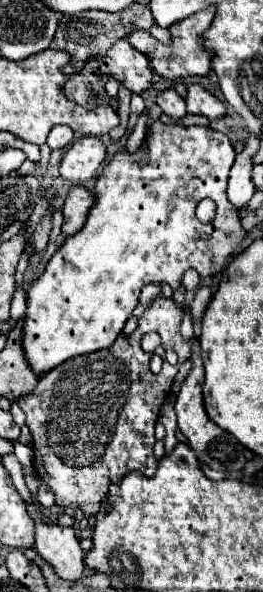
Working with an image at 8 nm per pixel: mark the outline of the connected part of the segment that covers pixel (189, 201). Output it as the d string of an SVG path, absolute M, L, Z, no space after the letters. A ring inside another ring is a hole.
M156 119L138 151L128 153L122 147L106 163L102 173L96 177L96 199L84 229L76 237L64 241L64 245L48 261L46 271L26 293L28 299L22 345L30 367L38 375L76 355L110 347L132 315L144 285L168 283L174 291L178 291L182 289L182 275L186 269L196 269L200 277L212 277L228 265L232 253L246 237L238 209L226 197L228 173L234 159L236 151L224 133L202 125L166 125ZM204 197L214 199L218 205L218 213L208 225L200 223L194 213L198 201Z

